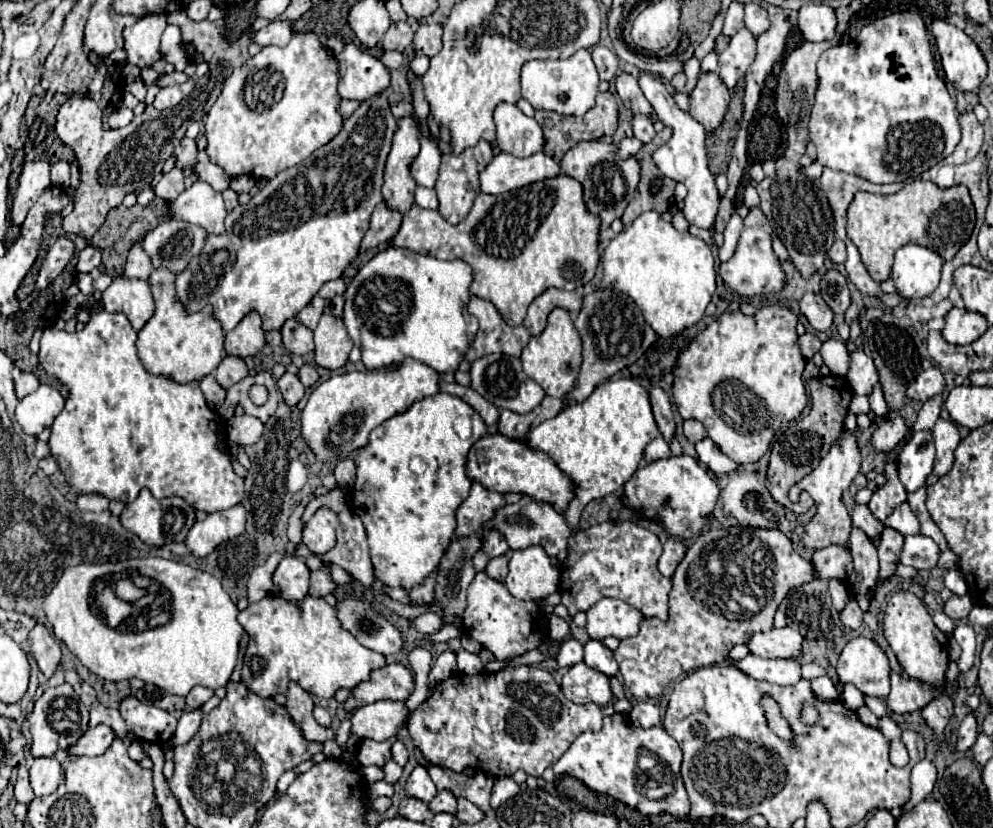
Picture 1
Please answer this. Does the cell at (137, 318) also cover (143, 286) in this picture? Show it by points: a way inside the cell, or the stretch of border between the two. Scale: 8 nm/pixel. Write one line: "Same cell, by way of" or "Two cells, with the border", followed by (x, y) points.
Same cell, by way of (138, 302)

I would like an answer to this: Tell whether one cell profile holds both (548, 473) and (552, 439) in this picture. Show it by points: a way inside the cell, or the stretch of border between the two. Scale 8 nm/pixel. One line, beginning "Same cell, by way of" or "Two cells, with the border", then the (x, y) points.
Two cells, with the border (525, 440), (529, 447), (547, 453), (553, 459), (554, 464), (573, 482), (574, 499), (570, 502), (565, 514)

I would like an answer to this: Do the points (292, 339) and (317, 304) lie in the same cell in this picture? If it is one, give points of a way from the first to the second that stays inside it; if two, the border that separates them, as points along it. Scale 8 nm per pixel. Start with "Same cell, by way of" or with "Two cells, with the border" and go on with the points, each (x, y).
Two cells, with the border (295, 318), (297, 321), (299, 321), (299, 323), (305, 325), (305, 327), (314, 330)

